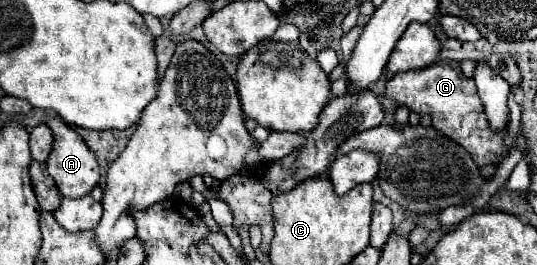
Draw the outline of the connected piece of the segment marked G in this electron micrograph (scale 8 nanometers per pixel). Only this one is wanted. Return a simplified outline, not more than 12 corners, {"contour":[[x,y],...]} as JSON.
{"contour":[[457,61],[395,73],[383,97],[465,147],[477,165],[507,155]]}

